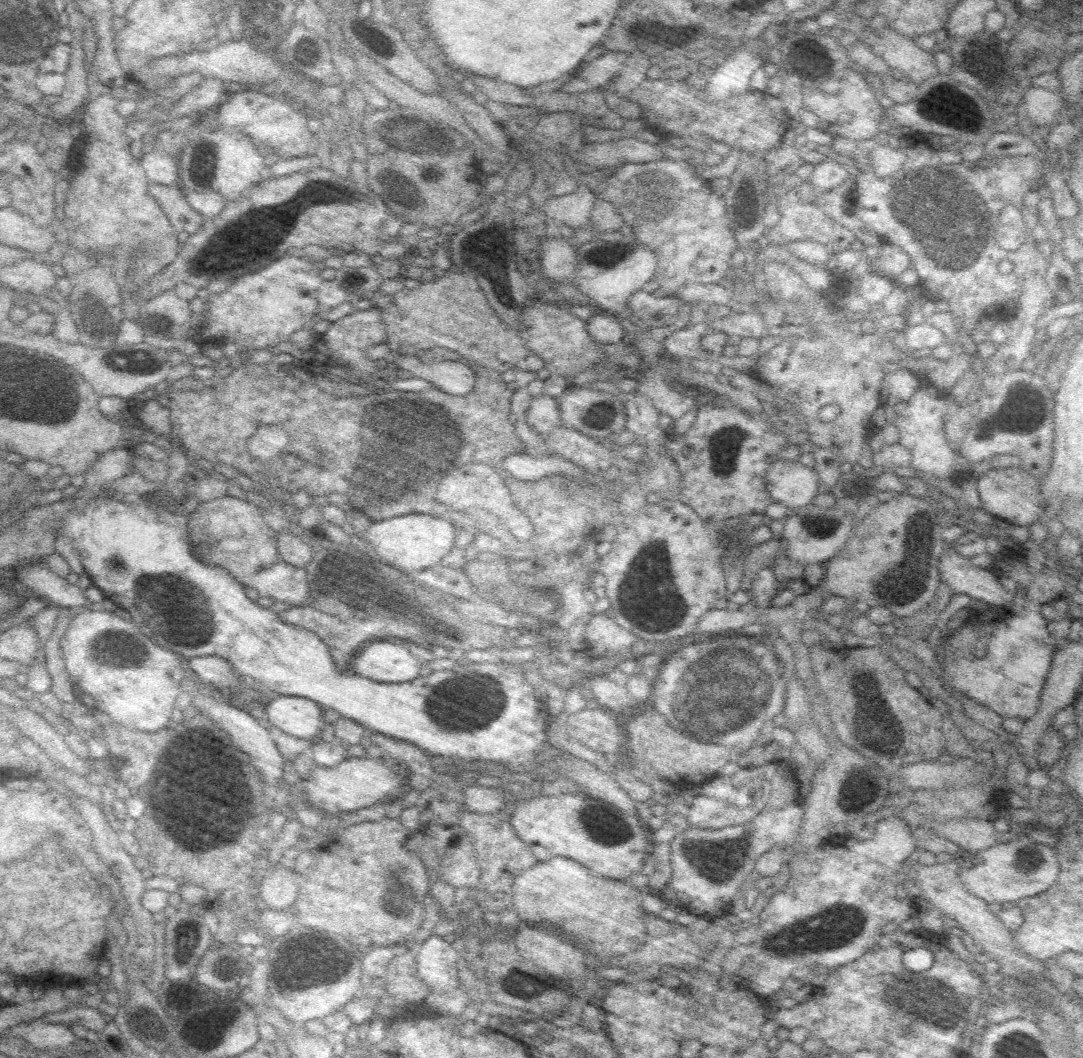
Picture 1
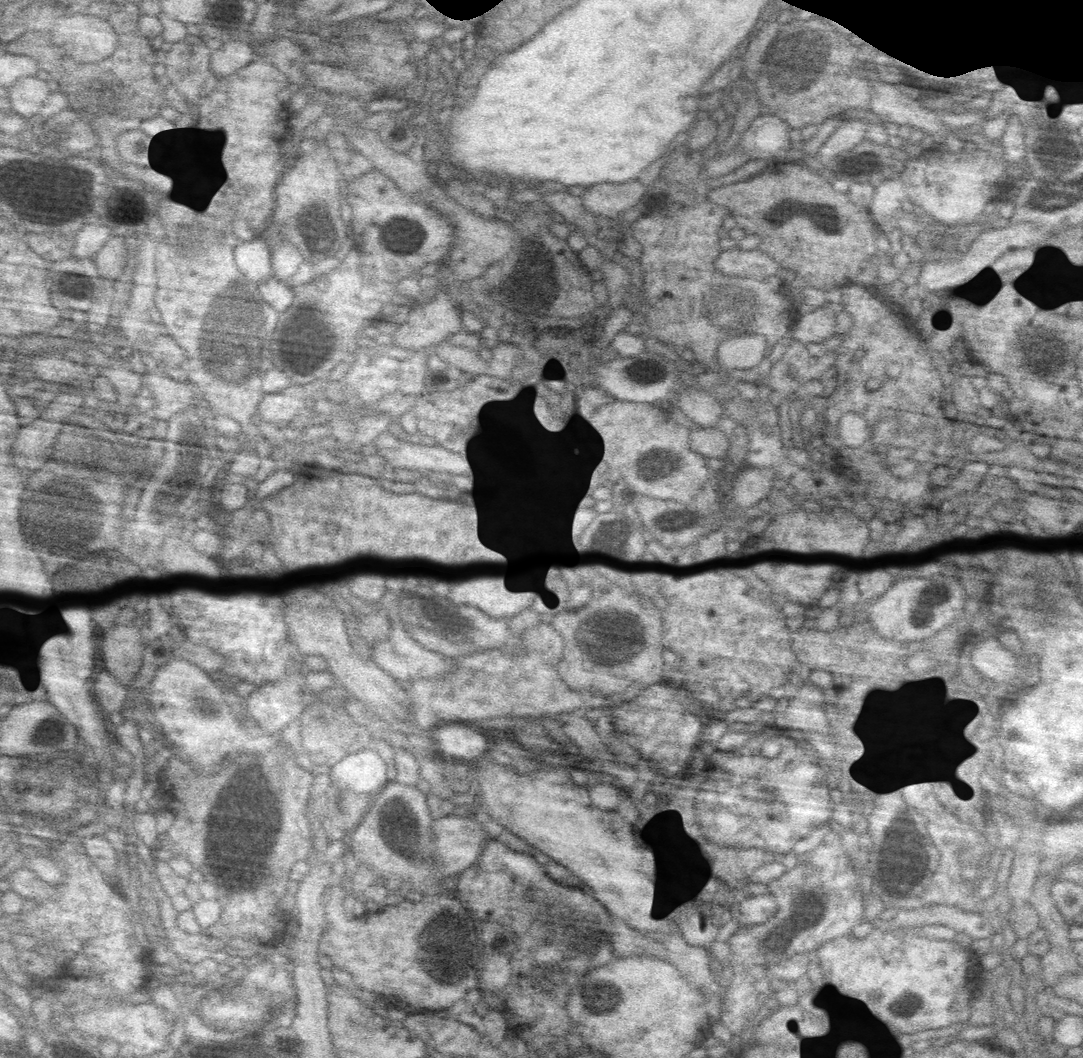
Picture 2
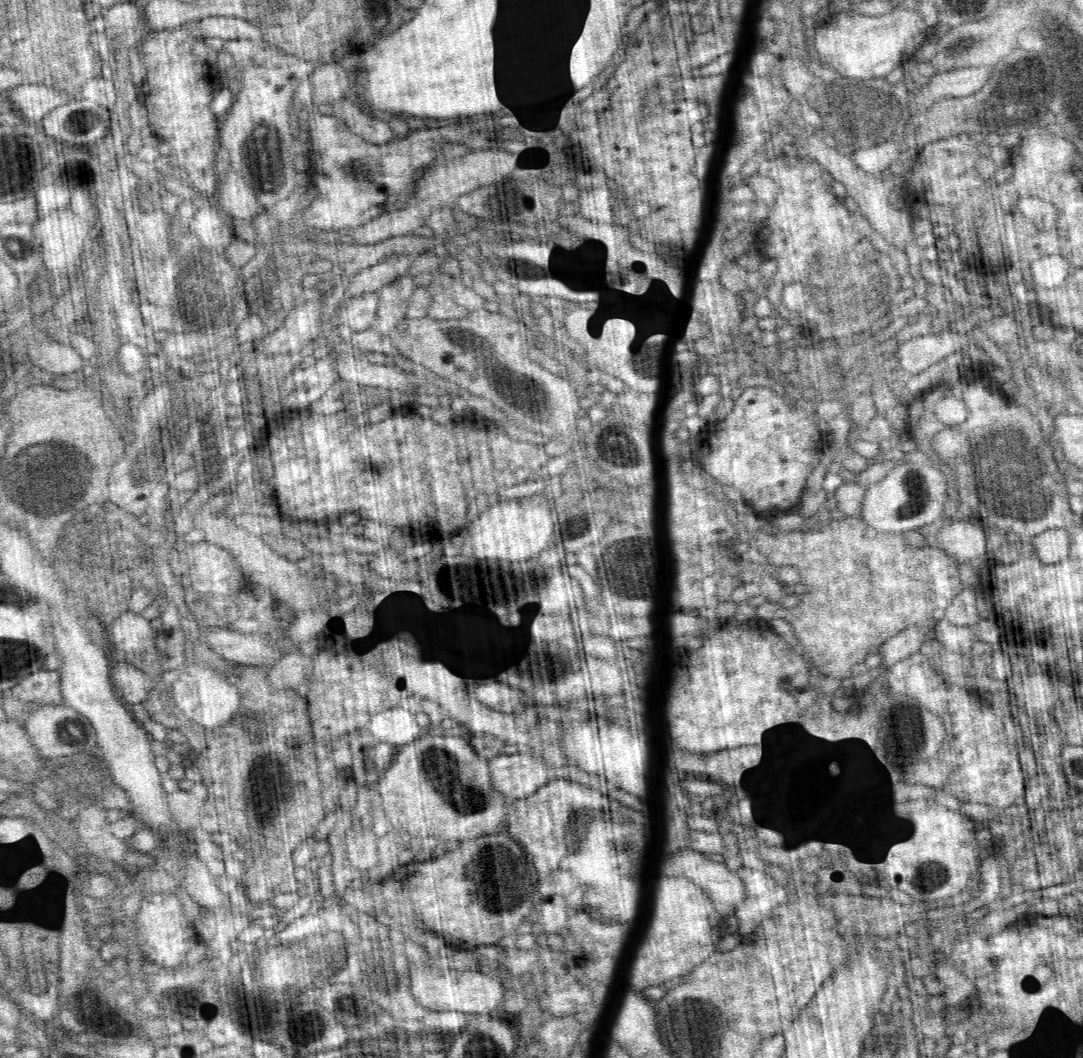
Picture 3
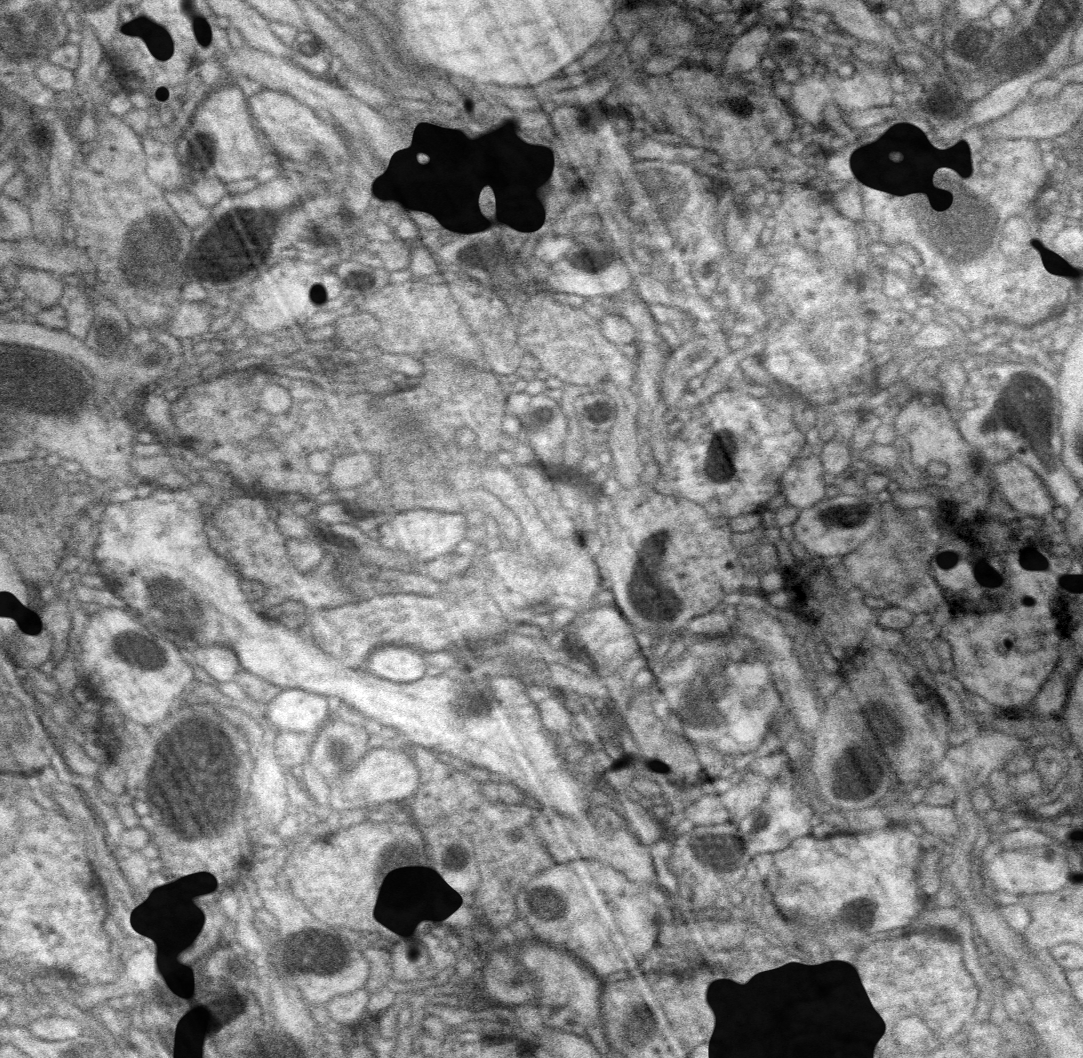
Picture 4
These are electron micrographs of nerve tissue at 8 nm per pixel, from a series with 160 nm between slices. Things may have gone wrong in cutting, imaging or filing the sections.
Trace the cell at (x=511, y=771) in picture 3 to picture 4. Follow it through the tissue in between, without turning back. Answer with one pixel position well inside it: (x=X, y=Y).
(x=383, y=776)

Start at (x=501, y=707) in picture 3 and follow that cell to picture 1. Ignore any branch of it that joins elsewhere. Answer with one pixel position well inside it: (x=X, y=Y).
(x=389, y=663)

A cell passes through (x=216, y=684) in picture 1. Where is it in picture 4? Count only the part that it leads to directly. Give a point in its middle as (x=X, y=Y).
(x=221, y=663)

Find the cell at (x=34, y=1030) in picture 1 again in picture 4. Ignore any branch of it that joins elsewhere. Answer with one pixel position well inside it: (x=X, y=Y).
(x=58, y=1029)

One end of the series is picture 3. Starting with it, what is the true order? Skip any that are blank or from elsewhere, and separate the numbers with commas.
3, 2, 4, 1

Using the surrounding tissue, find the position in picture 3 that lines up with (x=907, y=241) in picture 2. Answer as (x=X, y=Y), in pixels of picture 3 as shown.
(x=821, y=114)

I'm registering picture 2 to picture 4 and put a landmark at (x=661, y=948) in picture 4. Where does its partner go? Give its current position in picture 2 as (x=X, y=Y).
(x=701, y=1045)

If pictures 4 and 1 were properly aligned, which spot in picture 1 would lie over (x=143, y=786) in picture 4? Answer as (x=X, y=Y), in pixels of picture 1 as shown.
(x=143, y=786)

